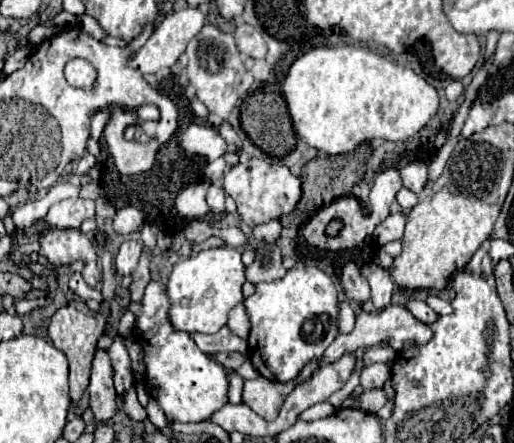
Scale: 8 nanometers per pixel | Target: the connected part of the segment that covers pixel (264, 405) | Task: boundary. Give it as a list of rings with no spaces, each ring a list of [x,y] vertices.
[[[315,358],[307,366],[303,366],[299,376],[293,378],[291,382],[287,382],[287,384],[271,382],[271,380],[261,378],[261,376],[255,378],[255,380],[245,380],[243,402],[253,412],[257,412],[261,418],[275,420],[281,406],[283,406],[283,398],[287,398],[287,394],[291,394],[291,390],[295,390],[299,384],[303,384],[317,368],[319,368],[319,358]]]

